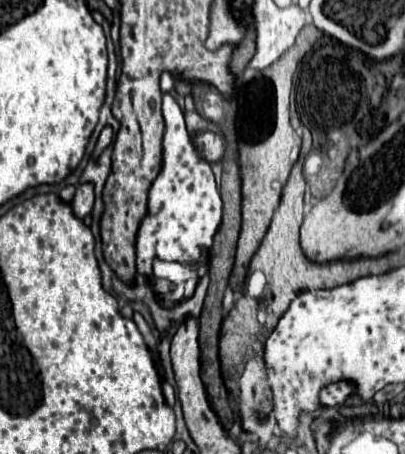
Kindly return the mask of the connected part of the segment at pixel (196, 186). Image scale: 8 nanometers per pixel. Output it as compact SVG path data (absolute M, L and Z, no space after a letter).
M164 94L164 142L162 142L162 168L148 192L148 212L140 222L136 234L136 270L150 276L154 256L162 260L194 262L202 258L204 266L210 262L212 242L222 222L222 198L210 162L206 162L194 146L186 130L184 112L170 94Z

